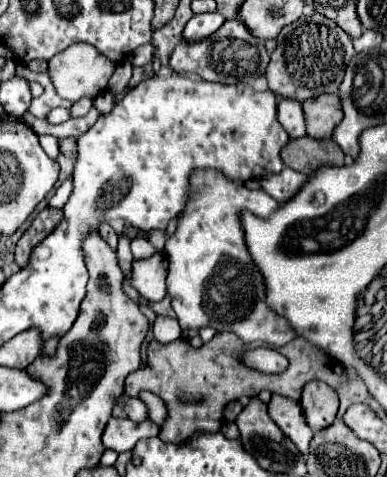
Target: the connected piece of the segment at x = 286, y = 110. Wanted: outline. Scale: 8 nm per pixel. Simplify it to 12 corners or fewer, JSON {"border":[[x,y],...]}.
{"border":[[278,101],[278,121],[290,139],[306,135],[302,103]]}

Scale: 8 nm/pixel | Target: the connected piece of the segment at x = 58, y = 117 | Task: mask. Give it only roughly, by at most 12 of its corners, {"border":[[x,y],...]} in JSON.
{"border":[[58,107],[50,111],[47,121],[57,125],[71,118],[70,110]]}

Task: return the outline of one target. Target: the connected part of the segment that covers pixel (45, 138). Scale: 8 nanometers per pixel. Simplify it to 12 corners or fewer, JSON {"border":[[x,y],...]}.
{"border":[[40,135],[40,145],[52,159],[58,157],[58,137]]}

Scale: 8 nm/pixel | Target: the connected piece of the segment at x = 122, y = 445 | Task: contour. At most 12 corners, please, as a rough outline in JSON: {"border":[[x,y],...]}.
{"border":[[112,417],[102,443],[116,453],[132,451],[140,439],[156,437],[154,422]]}

